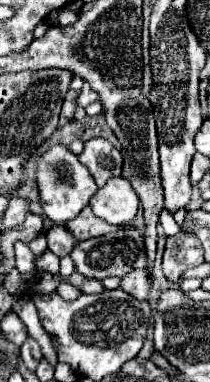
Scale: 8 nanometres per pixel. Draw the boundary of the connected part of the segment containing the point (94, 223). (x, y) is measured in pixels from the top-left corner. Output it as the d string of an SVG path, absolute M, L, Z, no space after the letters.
M83 208L81 214L73 220L69 220L67 224L67 230L73 234L73 238L77 242L81 240L89 240L89 238L95 238L95 236L105 236L105 234L115 234L120 230L137 230L142 236L144 235L145 228L136 228L133 224L125 224L125 226L113 226L113 224L107 224L107 222L101 222L101 218L97 218L91 208Z

